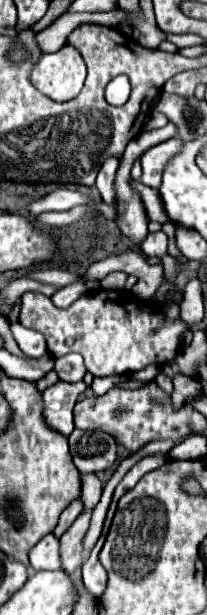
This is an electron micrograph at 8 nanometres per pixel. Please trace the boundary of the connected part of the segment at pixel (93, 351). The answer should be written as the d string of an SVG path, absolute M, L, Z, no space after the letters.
M96 290L78 298L68 308L58 308L44 294L26 292L22 296L20 324L38 330L48 340L48 352L54 358L78 352L84 358L88 372L94 376L132 374L148 364L170 364L180 348L180 336L188 328L178 318L172 324L164 324L164 314L152 304L138 302L130 292Z

